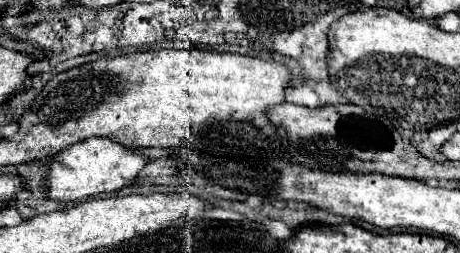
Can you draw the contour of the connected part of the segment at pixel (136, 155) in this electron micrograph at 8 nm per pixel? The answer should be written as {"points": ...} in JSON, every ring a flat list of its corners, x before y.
{"points":[[93,137,83,143,77,143,61,153,57,153,51,161,51,173,47,177,49,197,59,201,81,201,101,193,115,193,139,179,141,169,147,165,147,157,137,147,127,147,115,143,109,137]]}

